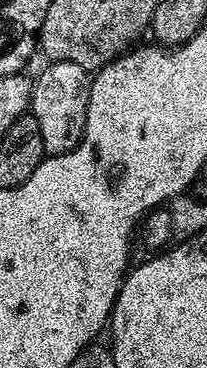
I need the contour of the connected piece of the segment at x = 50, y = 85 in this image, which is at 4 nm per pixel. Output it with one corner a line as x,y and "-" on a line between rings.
52,61
44,66
31,86
29,113
37,119
37,127
41,127
44,154
68,153
83,138
91,77
88,70
77,67
77,63

